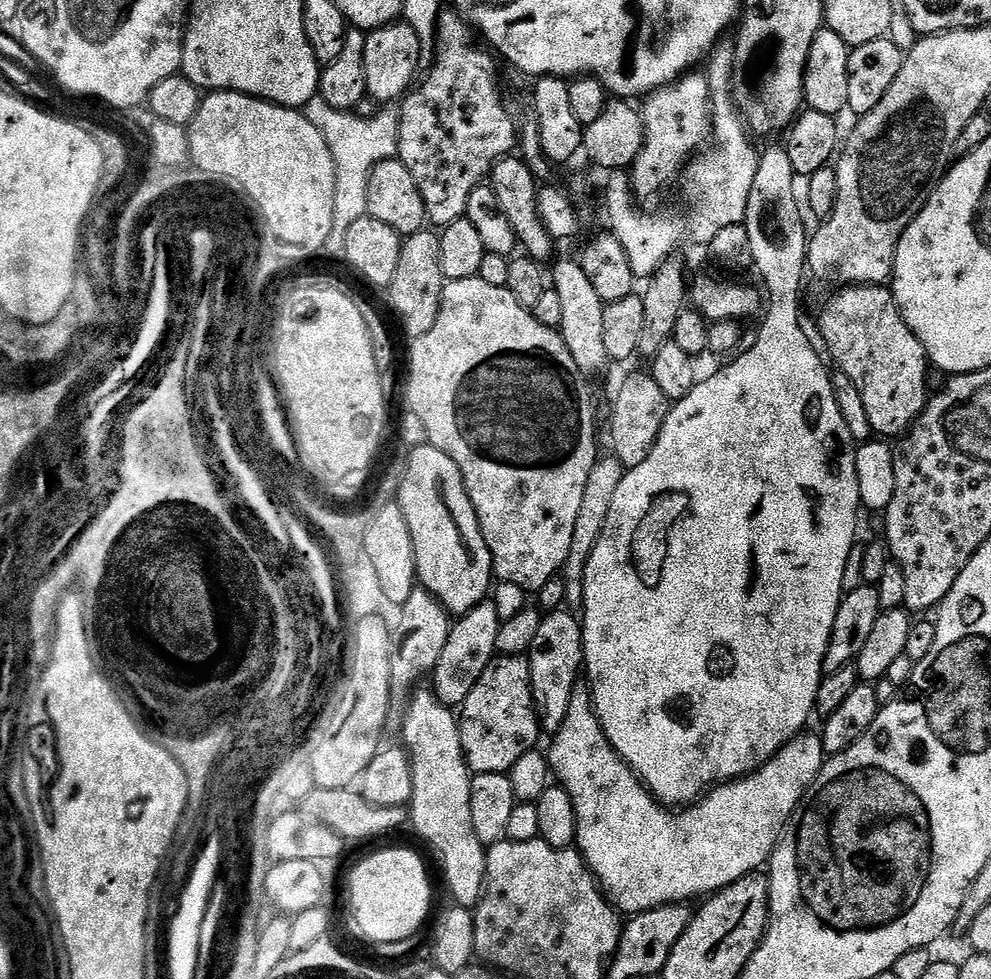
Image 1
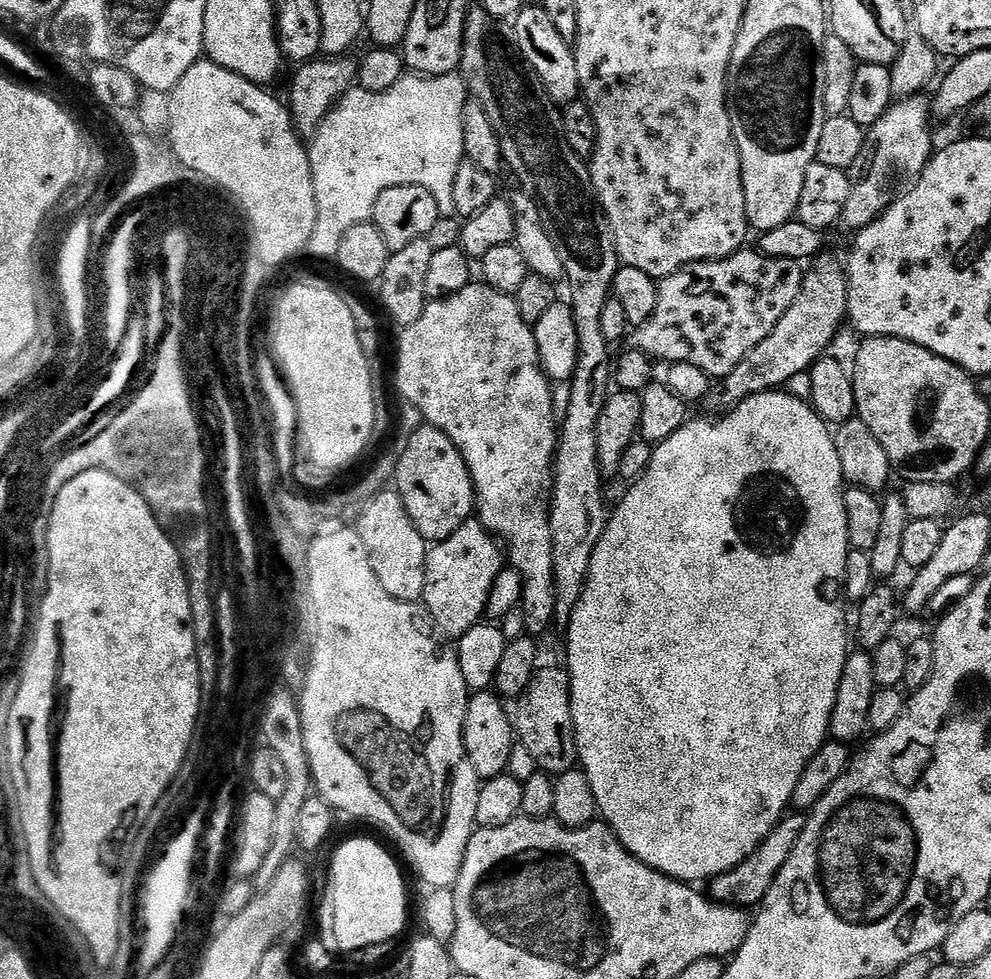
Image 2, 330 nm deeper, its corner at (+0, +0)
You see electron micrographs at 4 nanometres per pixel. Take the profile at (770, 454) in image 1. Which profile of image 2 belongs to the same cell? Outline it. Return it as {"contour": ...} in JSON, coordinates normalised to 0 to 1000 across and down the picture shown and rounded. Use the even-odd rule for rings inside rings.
{"contour":[[[780,398],[761,402],[753,407],[743,416],[732,420],[728,429],[701,429],[695,428],[676,447],[672,447],[667,454],[661,455],[658,463],[656,476],[650,485],[637,495],[638,498],[630,507],[630,512],[622,519],[622,524],[617,524],[616,530],[609,536],[609,544],[601,555],[597,564],[597,573],[593,579],[593,589],[589,591],[589,603],[585,606],[585,614],[581,616],[581,622],[577,624],[577,631],[571,638],[573,645],[573,678],[571,685],[575,693],[575,705],[577,706],[577,745],[581,751],[581,771],[584,783],[591,791],[595,799],[595,807],[599,807],[599,815],[604,832],[608,841],[624,857],[627,864],[633,870],[642,874],[652,885],[656,885],[661,891],[675,895],[678,899],[689,899],[691,901],[706,901],[710,899],[717,901],[721,895],[728,895],[744,885],[761,870],[778,850],[783,847],[785,839],[791,837],[799,821],[799,812],[813,787],[813,782],[825,770],[825,766],[837,755],[838,733],[842,729],[842,717],[846,713],[846,697],[850,697],[850,684],[854,680],[858,669],[856,654],[858,658],[858,633],[852,630],[852,587],[854,586],[854,570],[858,563],[856,555],[856,538],[854,537],[854,517],[852,516],[852,505],[854,491],[851,486],[849,469],[846,468],[846,460],[843,459],[843,447],[838,440],[837,434],[831,432],[814,408],[800,404],[794,398]]]}

